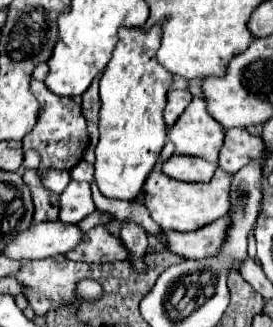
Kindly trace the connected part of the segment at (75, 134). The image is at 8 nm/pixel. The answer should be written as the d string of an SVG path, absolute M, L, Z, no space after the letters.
M31 80L31 92L41 104L39 120L35 128L23 138L23 148L35 148L41 154L41 166L39 172L45 168L59 168L59 170L71 170L77 162L83 160L83 152L89 144L89 132L87 122L81 114L81 106L65 96L55 96L43 82Z

